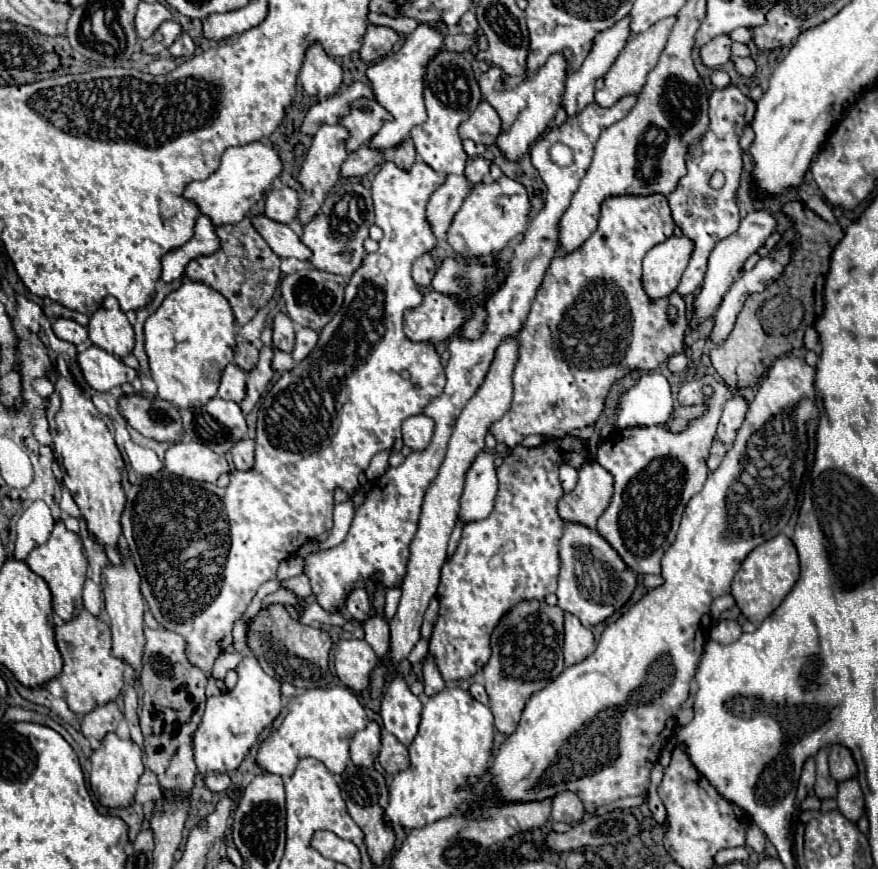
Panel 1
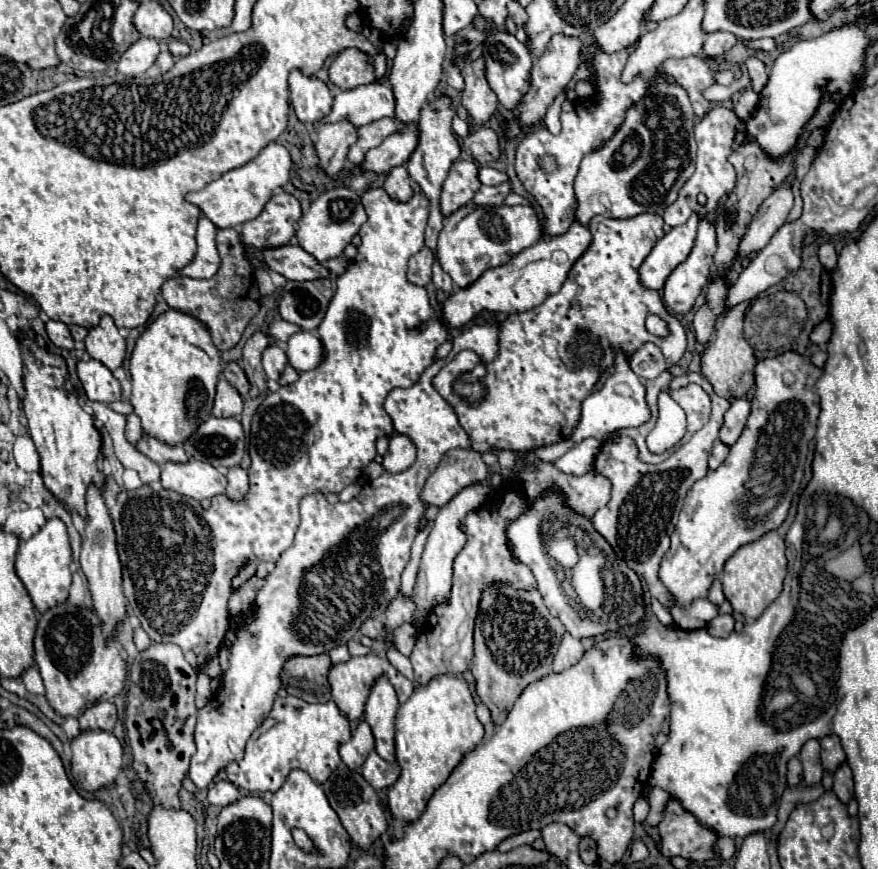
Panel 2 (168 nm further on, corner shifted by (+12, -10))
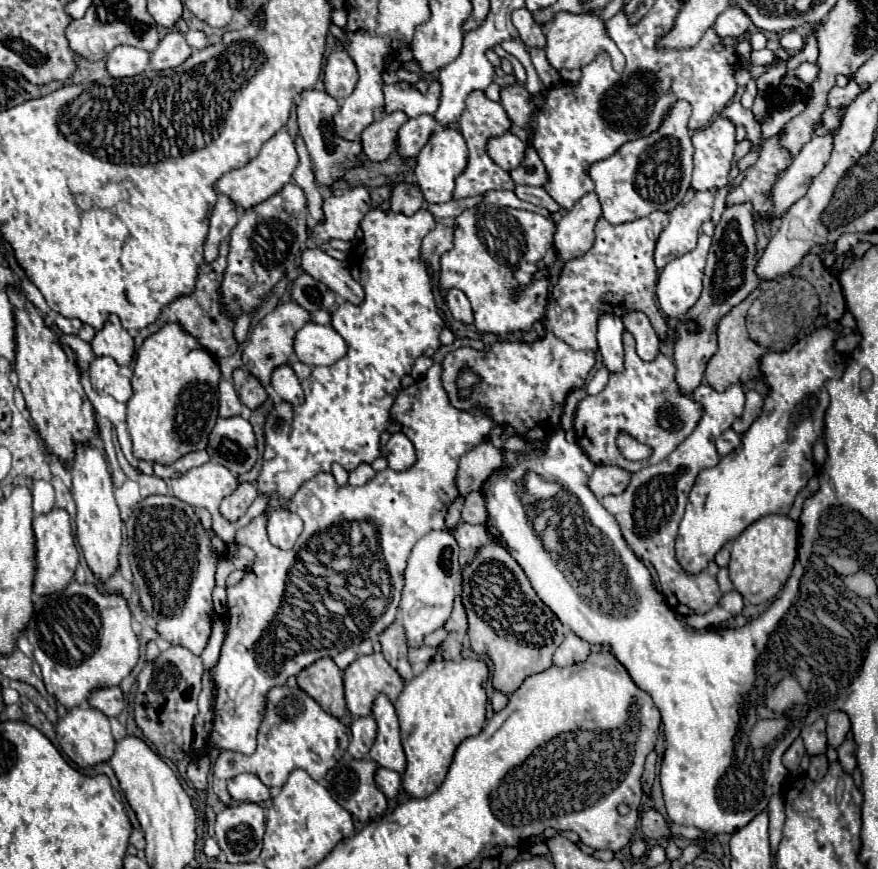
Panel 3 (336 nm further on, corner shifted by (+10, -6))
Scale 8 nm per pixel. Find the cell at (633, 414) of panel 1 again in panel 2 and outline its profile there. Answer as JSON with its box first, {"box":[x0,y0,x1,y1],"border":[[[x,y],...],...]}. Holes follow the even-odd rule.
{"box":[570,351,650,443],"border":[[[616,351],[614,353],[614,371],[610,373],[610,377],[606,379],[606,383],[600,391],[590,393],[582,401],[580,421],[574,429],[574,433],[570,435],[570,439],[574,443],[580,443],[586,437],[594,437],[602,443],[602,439],[606,439],[606,435],[610,435],[610,431],[618,431],[622,427],[638,427],[638,425],[646,423],[646,419],[650,419],[650,409],[646,407],[644,395],[646,395],[644,387],[642,387],[640,379],[634,375],[634,371],[630,369],[626,355],[622,351]]]}

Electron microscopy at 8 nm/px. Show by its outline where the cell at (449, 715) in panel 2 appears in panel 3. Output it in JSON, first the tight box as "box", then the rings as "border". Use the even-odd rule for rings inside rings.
{"box":[394,659,488,799],"border":[[[460,659],[460,661],[432,661],[418,677],[404,685],[404,691],[394,701],[394,707],[400,719],[402,747],[406,753],[406,773],[402,775],[402,789],[406,791],[406,795],[424,799],[430,793],[434,793],[448,773],[456,747],[464,739],[478,735],[482,731],[486,721],[486,691],[484,691],[486,681],[488,667],[482,661]]]}

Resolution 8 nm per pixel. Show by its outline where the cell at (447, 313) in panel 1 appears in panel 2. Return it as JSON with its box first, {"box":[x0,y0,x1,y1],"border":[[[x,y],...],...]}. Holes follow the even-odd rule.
{"box":[442,221,592,327],"border":[[[574,221],[564,235],[554,235],[554,237],[546,235],[530,249],[516,255],[506,267],[496,267],[486,271],[478,279],[478,283],[472,283],[470,287],[466,287],[466,291],[456,289],[454,295],[450,295],[442,307],[442,319],[450,327],[462,327],[470,319],[476,319],[478,311],[482,309],[512,315],[512,313],[520,313],[536,307],[548,295],[554,295],[560,291],[568,271],[578,261],[578,257],[590,247],[590,243],[592,243],[592,233],[580,221]]]}

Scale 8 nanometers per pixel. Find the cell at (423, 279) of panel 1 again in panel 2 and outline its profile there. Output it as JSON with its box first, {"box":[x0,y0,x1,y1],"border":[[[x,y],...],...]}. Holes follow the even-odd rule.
{"box":[408,247,434,287],"border":[[[422,247],[416,255],[410,257],[408,263],[408,279],[414,285],[426,287],[432,281],[432,265],[434,265],[434,251],[428,247]]]}

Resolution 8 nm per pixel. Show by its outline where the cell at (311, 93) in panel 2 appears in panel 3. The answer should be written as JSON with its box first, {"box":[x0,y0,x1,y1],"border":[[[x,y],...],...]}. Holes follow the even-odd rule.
{"box":[298,89,362,185],"border":[[[308,89],[300,95],[300,103],[298,103],[298,125],[300,125],[300,135],[310,151],[312,163],[314,163],[314,175],[316,181],[322,185],[332,185],[336,179],[342,179],[344,171],[358,165],[358,157],[362,153],[360,149],[360,141],[344,141],[336,135],[334,131],[334,123],[332,117],[338,111],[338,101],[328,95],[326,91],[318,91],[318,89]]]}

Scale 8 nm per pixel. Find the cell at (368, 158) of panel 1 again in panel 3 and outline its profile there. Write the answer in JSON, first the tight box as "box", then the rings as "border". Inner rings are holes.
{"box":[396,115,438,159],"border":[[[420,115],[416,119],[408,119],[398,131],[396,153],[402,159],[414,159],[420,153],[420,149],[426,145],[428,137],[436,127],[438,125],[432,115]]]}

